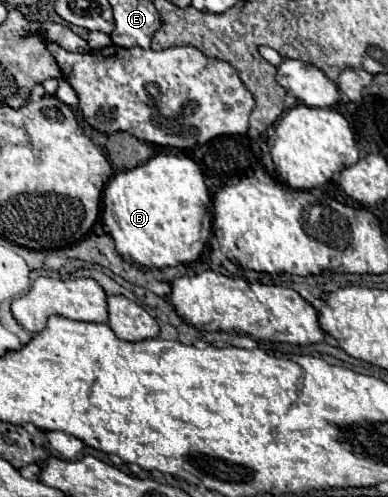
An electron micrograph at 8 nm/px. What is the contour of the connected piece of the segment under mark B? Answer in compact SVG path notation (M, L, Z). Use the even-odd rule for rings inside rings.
M160 153L140 167L116 173L104 189L102 219L110 229L116 251L128 263L138 263L148 269L176 267L200 259L212 228L212 199L206 189L205 175L188 156Z

